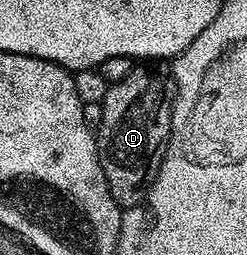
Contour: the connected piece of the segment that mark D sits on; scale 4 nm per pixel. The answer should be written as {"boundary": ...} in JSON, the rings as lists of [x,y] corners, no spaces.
{"boundary":[[[133,67],[122,82],[111,85],[102,104],[102,122],[99,131],[95,133],[96,153],[102,166],[102,174],[106,174],[108,189],[121,209],[133,208],[134,200],[142,195],[142,186],[150,178],[151,171],[159,159],[160,144],[164,141],[168,125],[168,95],[162,89],[162,75],[159,71],[151,72],[151,67]]]}

